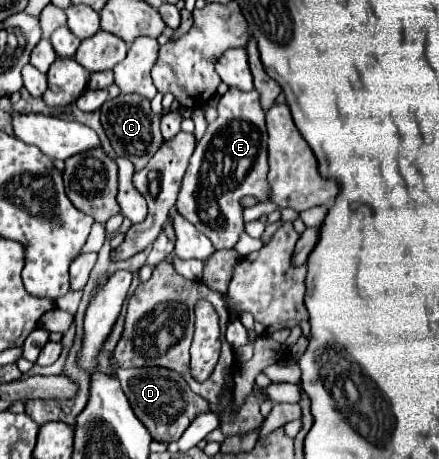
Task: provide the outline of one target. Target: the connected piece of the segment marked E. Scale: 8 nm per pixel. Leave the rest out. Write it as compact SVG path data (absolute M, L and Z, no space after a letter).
M229 88L219 104L217 104L219 116L215 122L207 126L205 136L201 142L197 142L197 148L191 156L189 168L183 178L183 186L177 198L177 210L183 218L187 218L199 232L203 232L215 246L215 250L221 248L233 248L239 240L239 234L243 232L243 208L241 198L243 196L255 196L261 202L267 200L267 128L265 128L265 112L259 102L259 94L255 90L241 92L235 88Z

